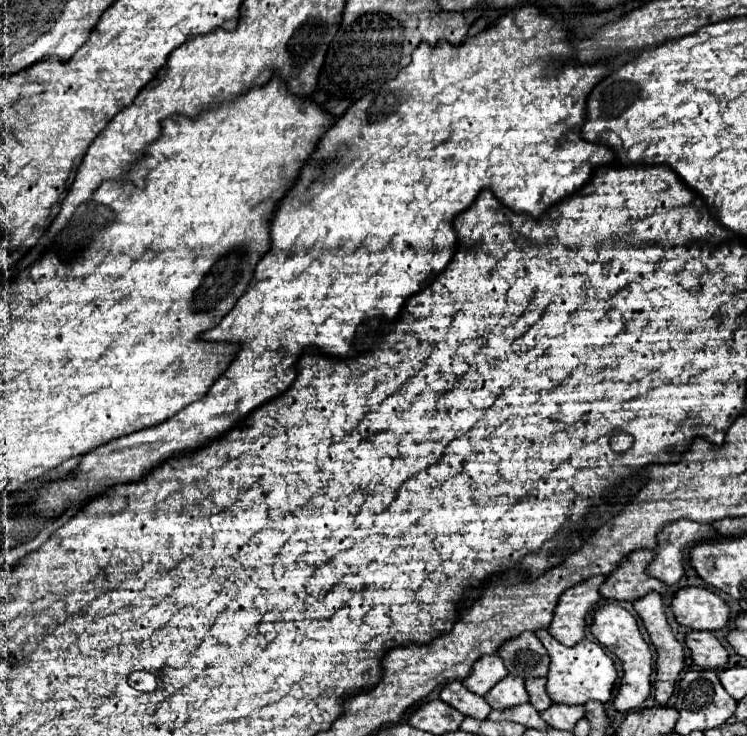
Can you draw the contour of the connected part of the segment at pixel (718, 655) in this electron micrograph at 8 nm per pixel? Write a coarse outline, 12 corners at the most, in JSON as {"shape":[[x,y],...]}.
{"shape":[[691,631],[685,645],[699,667],[721,669],[729,659],[711,631]]}

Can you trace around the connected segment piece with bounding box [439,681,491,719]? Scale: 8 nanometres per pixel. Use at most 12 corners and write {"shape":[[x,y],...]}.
{"shape":[[461,681],[447,683],[441,701],[473,719],[487,719],[491,707]]}

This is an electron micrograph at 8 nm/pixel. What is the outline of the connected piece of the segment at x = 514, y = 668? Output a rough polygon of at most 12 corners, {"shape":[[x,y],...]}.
{"shape":[[533,633],[505,641],[497,655],[511,675],[547,675],[549,655]]}

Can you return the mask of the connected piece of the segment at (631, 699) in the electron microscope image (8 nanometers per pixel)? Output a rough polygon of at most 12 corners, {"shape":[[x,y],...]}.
{"shape":[[617,603],[593,613],[591,633],[621,659],[621,713],[651,691],[653,655],[635,617]]}

